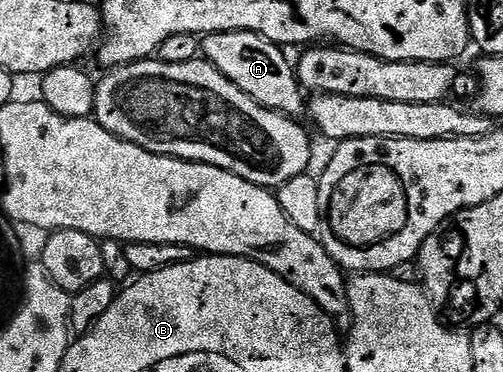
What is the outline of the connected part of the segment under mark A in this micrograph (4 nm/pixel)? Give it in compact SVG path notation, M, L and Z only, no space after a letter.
M232 30L226 34L207 34L201 38L201 54L204 61L211 63L231 84L238 86L247 96L251 96L260 106L290 116L304 115L307 98L297 81L294 63L284 49L276 42L269 42L261 34L246 30Z

